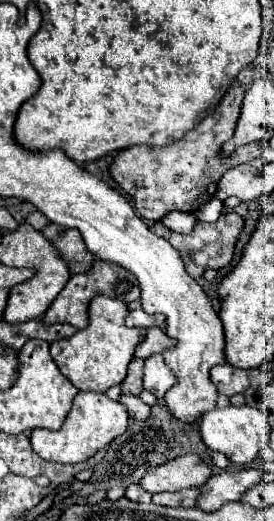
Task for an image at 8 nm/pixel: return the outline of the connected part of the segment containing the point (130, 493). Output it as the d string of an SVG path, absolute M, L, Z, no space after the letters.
M134 484L134 486L130 486L130 488L126 490L124 498L132 500L132 502L150 502L152 494L150 494L150 492L146 492L146 490L142 490L138 484Z

